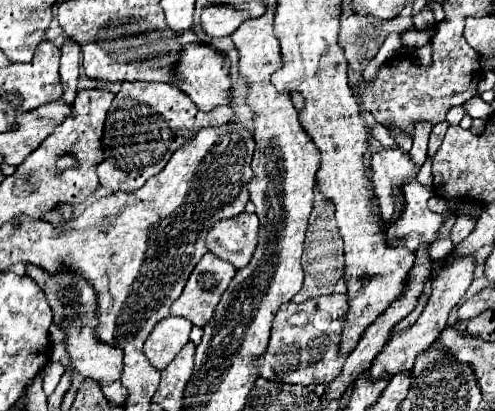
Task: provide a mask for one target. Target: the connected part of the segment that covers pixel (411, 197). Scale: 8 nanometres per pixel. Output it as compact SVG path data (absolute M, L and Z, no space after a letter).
M412 180L404 186L406 212L386 230L388 246L416 250L420 244L430 244L438 238L438 228L442 216L428 210L428 200L434 196L430 186L422 186L418 180Z

